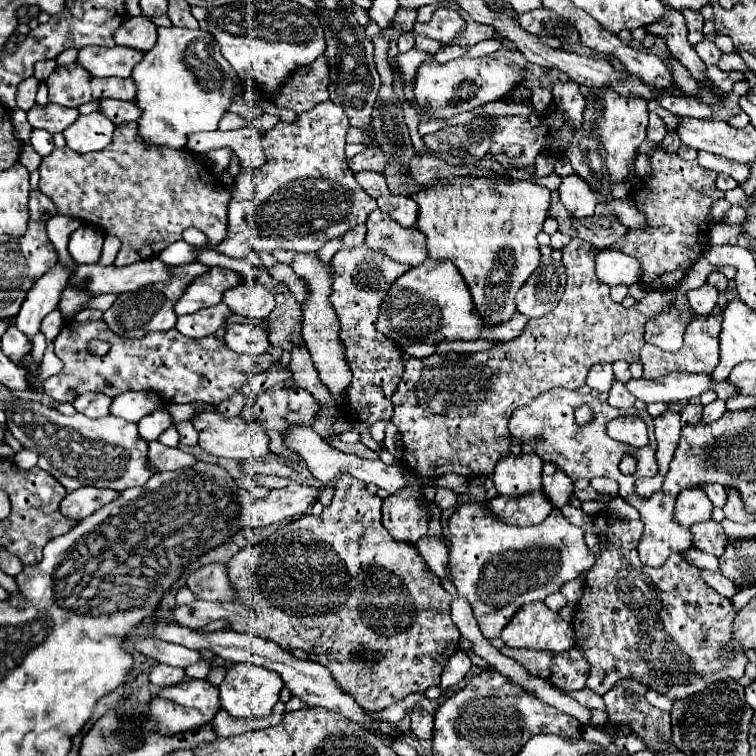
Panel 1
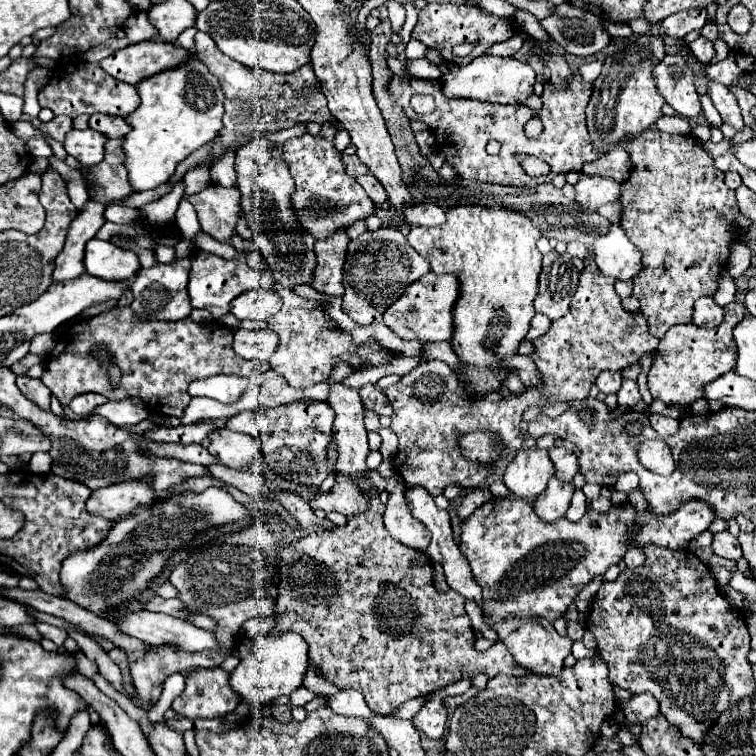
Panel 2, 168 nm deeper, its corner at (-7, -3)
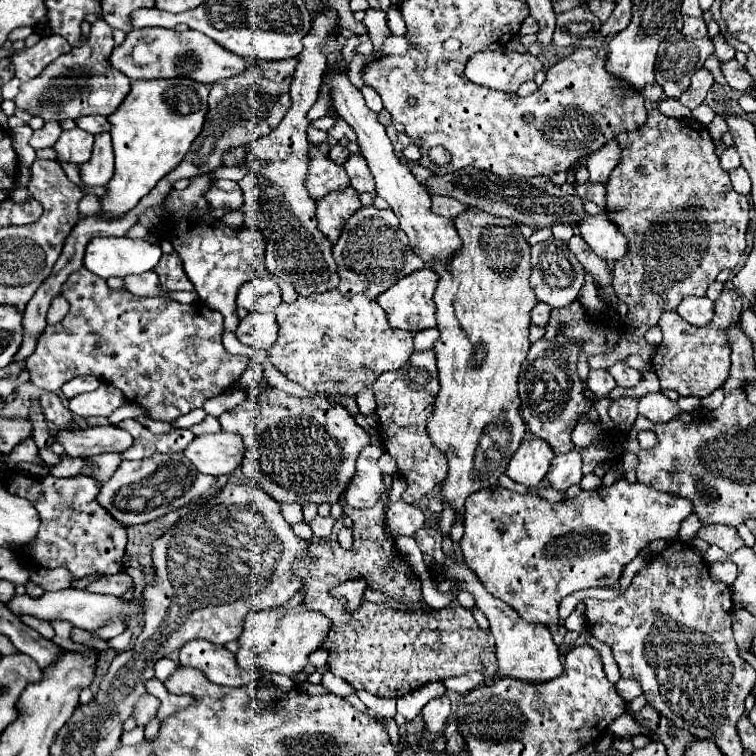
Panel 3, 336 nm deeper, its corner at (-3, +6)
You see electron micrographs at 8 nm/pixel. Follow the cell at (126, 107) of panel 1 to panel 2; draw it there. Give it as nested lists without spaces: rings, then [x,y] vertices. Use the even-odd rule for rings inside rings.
[[[93,114],[89,118],[89,126],[107,134],[107,138],[121,138],[131,132],[131,126],[123,116],[111,116],[111,114]]]

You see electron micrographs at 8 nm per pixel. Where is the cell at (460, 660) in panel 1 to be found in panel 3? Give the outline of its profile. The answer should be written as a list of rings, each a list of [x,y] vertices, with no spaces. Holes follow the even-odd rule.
[[[437,697],[433,701],[429,701],[423,711],[423,721],[425,721],[425,727],[431,731],[431,733],[441,733],[447,725],[447,717],[449,717],[449,697]]]

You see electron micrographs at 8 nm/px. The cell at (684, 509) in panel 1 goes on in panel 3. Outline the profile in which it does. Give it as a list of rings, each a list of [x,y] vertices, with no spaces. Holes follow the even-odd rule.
[[[623,477],[611,487],[581,491],[573,501],[549,503],[535,493],[519,495],[503,487],[473,493],[465,505],[465,535],[461,551],[467,567],[479,577],[485,589],[511,605],[525,621],[549,625],[557,633],[557,607],[563,597],[587,587],[611,587],[621,579],[623,567],[655,539],[675,539],[681,521],[691,515],[691,501],[651,489],[643,483],[627,483]]]

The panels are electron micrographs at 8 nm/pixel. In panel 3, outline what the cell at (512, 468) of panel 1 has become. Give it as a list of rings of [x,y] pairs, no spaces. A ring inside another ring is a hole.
[[[535,437],[535,439],[523,441],[509,461],[507,475],[529,489],[535,489],[547,475],[547,469],[553,457],[555,457],[553,449],[543,439]]]

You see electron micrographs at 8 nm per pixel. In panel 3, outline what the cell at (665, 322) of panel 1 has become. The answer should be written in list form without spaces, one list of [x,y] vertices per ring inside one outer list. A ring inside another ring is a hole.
[[[649,109],[647,121],[639,129],[635,129],[635,131],[619,133],[617,141],[625,149],[623,149],[623,161],[615,167],[615,171],[611,173],[611,177],[607,181],[607,217],[627,237],[629,253],[621,261],[613,263],[613,289],[615,289],[617,297],[629,305],[629,313],[627,313],[627,327],[629,327],[629,331],[633,331],[637,337],[643,337],[649,327],[657,325],[661,313],[675,311],[677,305],[681,303],[681,299],[687,297],[687,295],[705,295],[707,287],[715,281],[719,271],[735,269],[739,265],[741,255],[745,253],[745,247],[747,247],[745,231],[747,231],[747,225],[749,225],[749,203],[747,203],[745,195],[739,195],[733,189],[727,171],[721,167],[719,157],[715,155],[715,143],[713,143],[711,135],[709,135],[707,127],[703,123],[691,119],[691,117],[689,119],[671,119],[671,117],[665,117],[663,113],[659,113],[657,109]]]

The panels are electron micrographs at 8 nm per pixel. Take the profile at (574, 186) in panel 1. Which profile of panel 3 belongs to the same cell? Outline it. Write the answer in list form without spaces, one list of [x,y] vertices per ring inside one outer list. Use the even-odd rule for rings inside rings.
[[[617,139],[609,141],[607,145],[603,145],[597,153],[593,153],[589,159],[587,159],[587,169],[589,169],[589,175],[591,175],[591,181],[595,183],[605,183],[611,175],[611,171],[621,163],[621,153],[623,153],[623,147],[619,145]]]

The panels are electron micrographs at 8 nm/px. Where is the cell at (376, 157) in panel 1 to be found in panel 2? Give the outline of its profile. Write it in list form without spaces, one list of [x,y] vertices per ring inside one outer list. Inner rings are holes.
[[[343,154],[343,164],[345,164],[347,174],[351,174],[353,178],[357,178],[357,176],[361,176],[361,174],[367,174],[367,166],[365,166],[355,154],[353,154],[353,156]]]

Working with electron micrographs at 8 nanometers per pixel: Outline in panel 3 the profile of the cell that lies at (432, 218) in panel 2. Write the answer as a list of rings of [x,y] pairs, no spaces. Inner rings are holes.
[[[435,195],[431,201],[433,201],[433,213],[439,213],[443,217],[457,217],[457,215],[461,215],[461,213],[465,213],[469,209],[465,203],[459,203],[453,197]]]

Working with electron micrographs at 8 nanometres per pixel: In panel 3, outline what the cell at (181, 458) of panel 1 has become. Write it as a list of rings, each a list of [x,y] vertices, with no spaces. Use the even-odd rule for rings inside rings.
[[[283,503],[281,505],[281,513],[283,517],[289,521],[289,525],[295,525],[295,523],[303,523],[303,513],[301,513],[301,507],[297,503]]]

